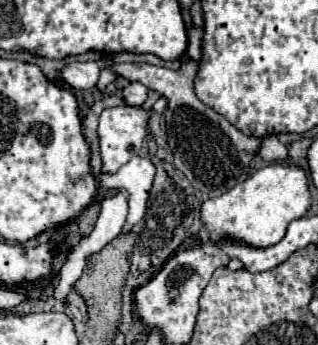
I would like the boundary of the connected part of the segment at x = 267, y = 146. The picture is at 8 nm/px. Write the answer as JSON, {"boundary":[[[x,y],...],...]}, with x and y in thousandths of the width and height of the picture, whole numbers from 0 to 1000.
{"boundary":[[[843,391],[843,397],[824,403],[818,455],[824,455],[830,467],[849,467],[849,472],[855,472],[855,467],[893,467],[893,461],[906,461],[906,432],[899,432],[899,420],[887,420],[887,414],[874,409],[868,391]]]}

